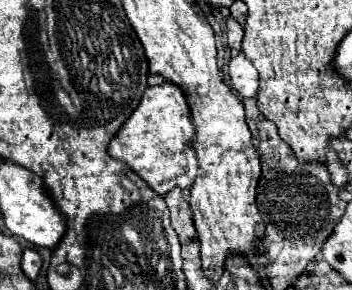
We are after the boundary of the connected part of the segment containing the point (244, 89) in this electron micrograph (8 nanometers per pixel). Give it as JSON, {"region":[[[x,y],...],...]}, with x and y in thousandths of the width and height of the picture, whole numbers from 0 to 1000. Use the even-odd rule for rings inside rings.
{"region":[[[690,176],[651,210],[651,266],[656,266],[662,307],[685,334],[730,328],[730,245],[719,238],[719,217],[696,197]]]}

